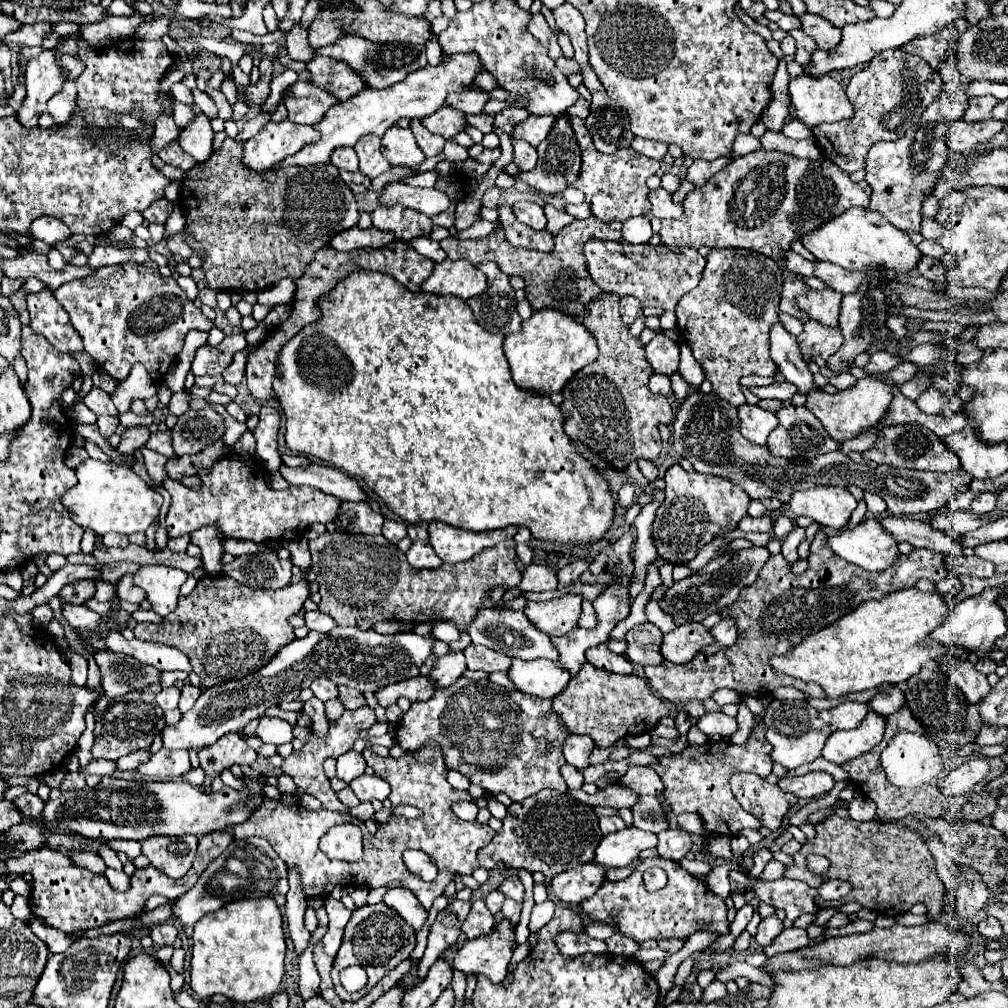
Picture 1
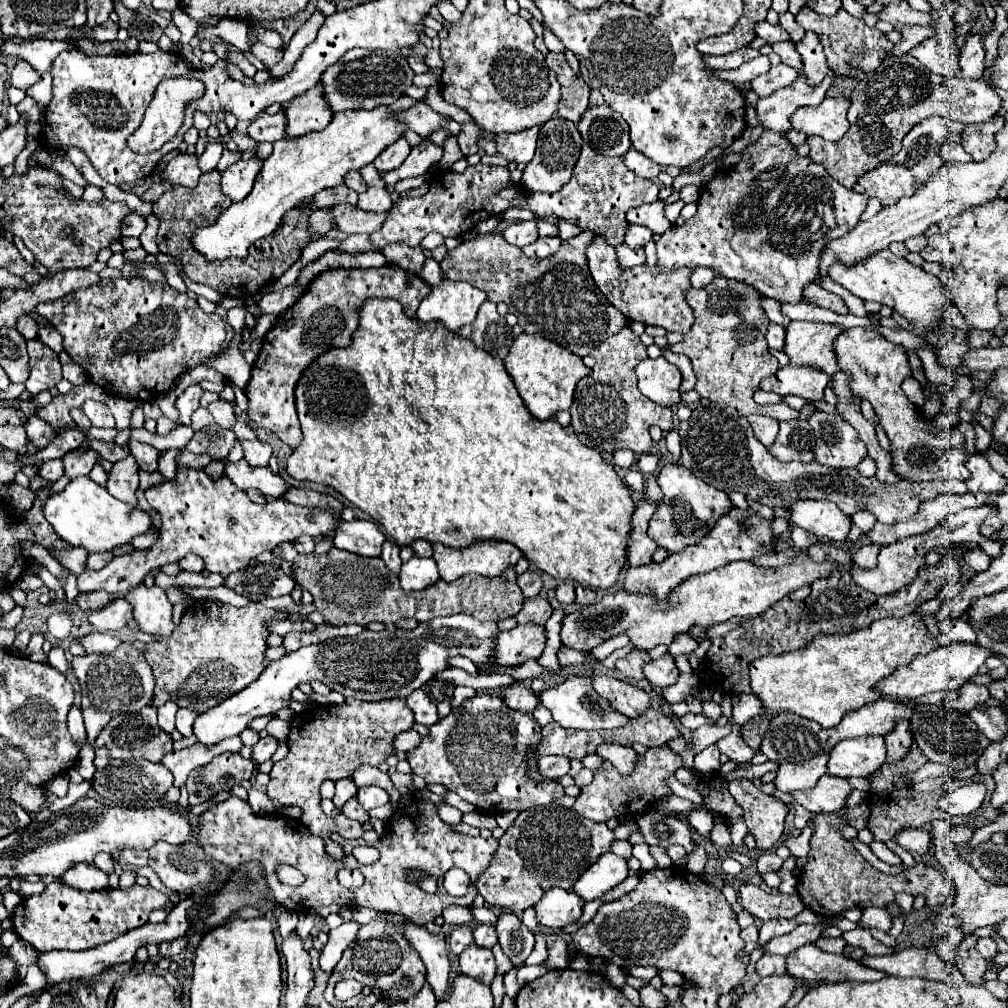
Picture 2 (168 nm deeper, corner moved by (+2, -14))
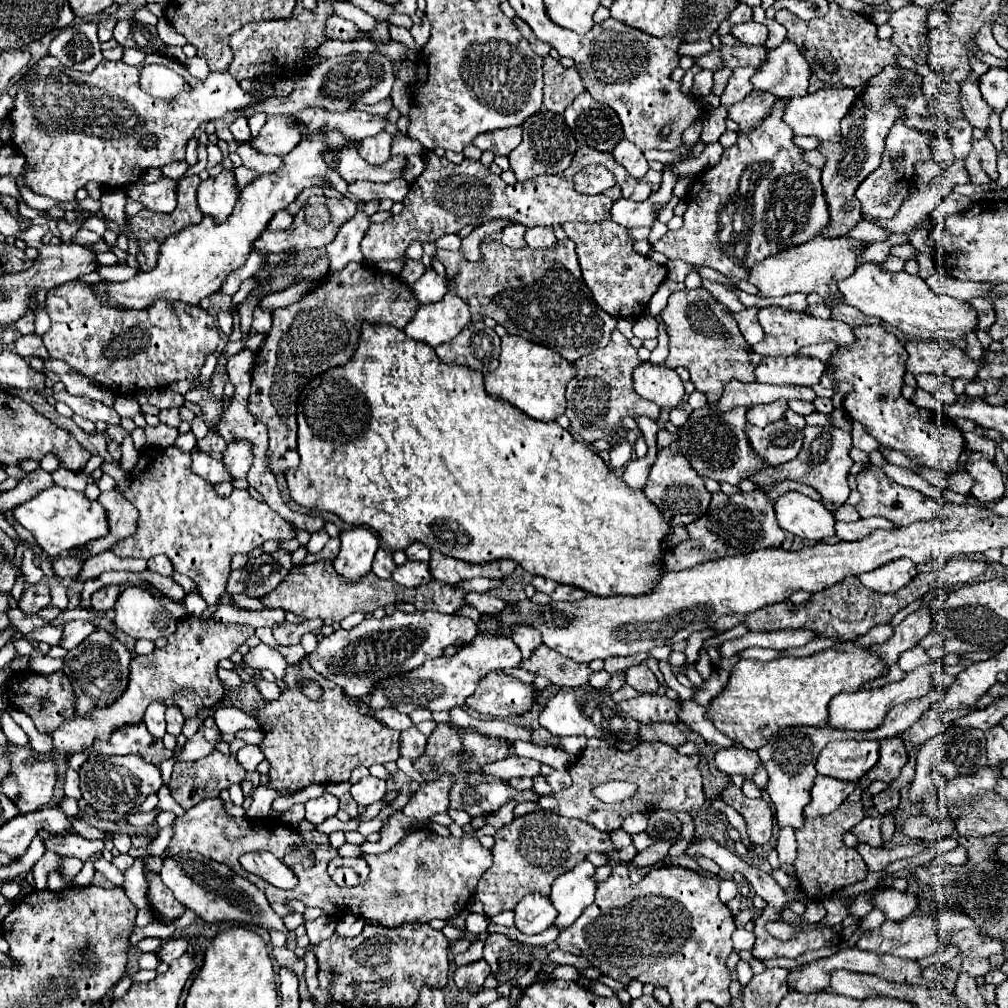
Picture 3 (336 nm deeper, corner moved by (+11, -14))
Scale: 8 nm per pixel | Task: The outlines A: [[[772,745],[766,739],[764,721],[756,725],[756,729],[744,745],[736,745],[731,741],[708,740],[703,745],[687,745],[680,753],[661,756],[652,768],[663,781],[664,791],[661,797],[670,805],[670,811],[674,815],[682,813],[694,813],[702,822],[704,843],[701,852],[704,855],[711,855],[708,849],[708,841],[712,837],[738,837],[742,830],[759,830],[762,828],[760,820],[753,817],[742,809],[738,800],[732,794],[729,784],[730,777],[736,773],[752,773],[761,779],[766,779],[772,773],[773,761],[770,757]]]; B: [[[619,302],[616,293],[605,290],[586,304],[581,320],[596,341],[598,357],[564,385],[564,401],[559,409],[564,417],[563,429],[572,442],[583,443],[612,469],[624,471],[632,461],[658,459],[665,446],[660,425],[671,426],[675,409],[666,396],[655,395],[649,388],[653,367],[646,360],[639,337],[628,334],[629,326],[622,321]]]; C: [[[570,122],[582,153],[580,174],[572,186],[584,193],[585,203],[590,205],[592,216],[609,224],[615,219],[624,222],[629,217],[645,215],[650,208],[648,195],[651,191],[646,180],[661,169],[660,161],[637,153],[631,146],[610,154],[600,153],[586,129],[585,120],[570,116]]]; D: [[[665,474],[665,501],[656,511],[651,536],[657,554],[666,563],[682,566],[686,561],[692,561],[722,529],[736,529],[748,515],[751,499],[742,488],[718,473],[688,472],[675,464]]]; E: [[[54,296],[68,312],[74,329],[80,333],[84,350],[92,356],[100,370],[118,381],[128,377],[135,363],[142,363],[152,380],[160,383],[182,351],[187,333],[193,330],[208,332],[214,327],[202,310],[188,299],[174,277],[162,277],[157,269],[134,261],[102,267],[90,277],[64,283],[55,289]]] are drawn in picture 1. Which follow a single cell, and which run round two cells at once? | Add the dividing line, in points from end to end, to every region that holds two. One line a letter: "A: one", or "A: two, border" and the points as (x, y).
A: one
B: one
C: one
D: one
E: one

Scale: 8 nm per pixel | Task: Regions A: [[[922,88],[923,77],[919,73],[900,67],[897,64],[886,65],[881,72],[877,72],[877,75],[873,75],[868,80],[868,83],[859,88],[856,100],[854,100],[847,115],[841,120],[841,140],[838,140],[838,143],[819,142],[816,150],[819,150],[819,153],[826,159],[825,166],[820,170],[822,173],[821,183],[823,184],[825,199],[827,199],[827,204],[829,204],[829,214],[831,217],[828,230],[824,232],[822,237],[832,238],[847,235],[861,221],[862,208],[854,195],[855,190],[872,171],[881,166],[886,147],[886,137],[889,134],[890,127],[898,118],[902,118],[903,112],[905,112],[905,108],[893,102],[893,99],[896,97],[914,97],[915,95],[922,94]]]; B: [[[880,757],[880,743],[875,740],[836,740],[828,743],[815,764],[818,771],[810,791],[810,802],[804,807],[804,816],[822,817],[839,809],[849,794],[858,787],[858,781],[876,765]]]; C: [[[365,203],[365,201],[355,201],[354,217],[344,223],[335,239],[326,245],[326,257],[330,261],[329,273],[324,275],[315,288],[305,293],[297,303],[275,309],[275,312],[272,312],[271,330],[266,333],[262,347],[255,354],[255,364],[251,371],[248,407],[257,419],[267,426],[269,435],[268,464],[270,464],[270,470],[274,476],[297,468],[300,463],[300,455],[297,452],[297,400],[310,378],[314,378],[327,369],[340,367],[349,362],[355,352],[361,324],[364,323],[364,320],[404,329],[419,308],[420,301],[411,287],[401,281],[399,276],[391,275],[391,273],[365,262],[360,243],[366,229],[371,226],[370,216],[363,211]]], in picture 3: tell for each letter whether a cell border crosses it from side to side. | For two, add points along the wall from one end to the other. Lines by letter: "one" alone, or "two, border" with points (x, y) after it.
A: one
B: two, border (817, 774), (833, 776), (857, 784)
C: two, border (364, 262), (352, 261), (342, 267), (330, 270)

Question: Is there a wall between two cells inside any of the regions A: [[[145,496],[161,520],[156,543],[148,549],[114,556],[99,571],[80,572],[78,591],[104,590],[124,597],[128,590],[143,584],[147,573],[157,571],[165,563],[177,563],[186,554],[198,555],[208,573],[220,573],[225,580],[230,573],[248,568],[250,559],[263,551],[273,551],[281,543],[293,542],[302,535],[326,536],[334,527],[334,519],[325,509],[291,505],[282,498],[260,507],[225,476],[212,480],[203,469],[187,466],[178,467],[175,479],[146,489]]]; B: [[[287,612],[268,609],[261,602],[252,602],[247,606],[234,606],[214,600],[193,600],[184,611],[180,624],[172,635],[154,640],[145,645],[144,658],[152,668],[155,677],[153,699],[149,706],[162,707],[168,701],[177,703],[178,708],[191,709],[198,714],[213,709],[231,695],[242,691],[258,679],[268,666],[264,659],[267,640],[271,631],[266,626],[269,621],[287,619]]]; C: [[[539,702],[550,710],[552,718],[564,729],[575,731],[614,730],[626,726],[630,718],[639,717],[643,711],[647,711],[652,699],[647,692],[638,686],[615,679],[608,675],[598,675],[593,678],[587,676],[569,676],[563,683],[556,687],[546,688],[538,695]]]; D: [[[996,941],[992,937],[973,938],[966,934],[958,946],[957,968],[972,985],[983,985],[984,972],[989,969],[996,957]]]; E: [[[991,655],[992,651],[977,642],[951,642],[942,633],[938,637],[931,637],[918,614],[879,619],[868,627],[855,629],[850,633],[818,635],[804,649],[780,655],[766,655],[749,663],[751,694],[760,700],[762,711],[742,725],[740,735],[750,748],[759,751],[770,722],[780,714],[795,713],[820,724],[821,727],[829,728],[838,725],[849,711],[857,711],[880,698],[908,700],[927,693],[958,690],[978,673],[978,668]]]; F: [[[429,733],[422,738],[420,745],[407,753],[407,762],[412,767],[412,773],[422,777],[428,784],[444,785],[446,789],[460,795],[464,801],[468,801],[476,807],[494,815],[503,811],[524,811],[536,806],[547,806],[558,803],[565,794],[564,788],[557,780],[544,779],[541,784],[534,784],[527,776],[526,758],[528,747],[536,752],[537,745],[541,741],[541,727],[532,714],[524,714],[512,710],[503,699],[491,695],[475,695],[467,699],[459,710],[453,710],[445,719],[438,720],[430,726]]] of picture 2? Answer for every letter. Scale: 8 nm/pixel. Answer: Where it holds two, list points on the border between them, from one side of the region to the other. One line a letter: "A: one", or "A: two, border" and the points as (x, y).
A: one
B: one
C: two, border (593, 678), (593, 688), (613, 707), (629, 718)
D: two, border (977, 939), (974, 945), (975, 948), (991, 963)
E: two, border (950, 641), (918, 654), (907, 665), (900, 665), (884, 677), (874, 687), (881, 697)
F: one

